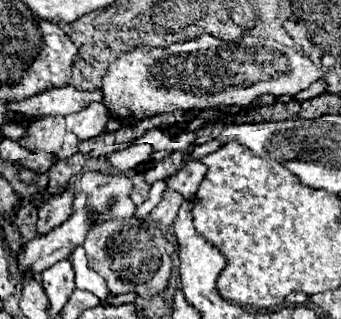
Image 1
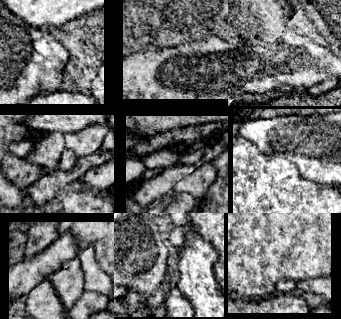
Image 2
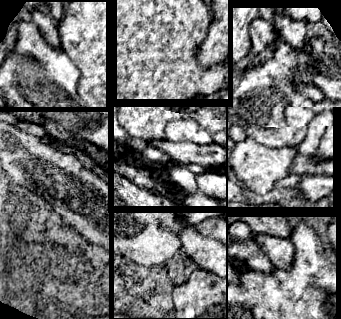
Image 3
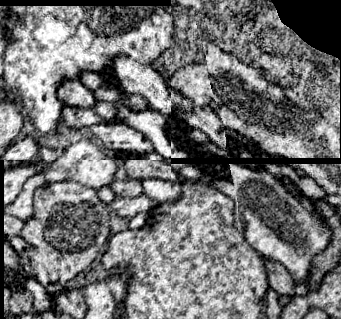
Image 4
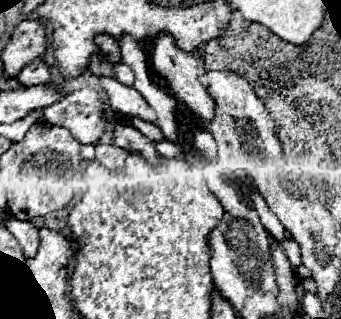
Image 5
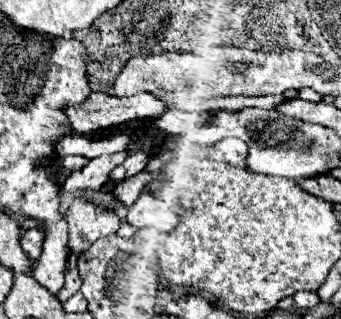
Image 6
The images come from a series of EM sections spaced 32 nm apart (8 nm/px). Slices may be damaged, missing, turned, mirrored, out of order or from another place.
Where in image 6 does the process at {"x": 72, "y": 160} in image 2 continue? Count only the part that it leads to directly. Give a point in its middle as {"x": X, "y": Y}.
{"x": 74, "y": 163}

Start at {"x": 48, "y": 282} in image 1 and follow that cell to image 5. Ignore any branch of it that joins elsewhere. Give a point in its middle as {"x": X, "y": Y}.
{"x": 10, "y": 107}

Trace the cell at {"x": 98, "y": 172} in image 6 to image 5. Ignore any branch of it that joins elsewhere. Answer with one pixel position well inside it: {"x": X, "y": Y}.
{"x": 128, "y": 101}

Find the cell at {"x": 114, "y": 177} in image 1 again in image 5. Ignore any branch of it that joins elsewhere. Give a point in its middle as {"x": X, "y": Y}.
{"x": 82, "y": 112}

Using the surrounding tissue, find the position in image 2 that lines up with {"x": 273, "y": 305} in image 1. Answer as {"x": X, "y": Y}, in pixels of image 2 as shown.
{"x": 262, "y": 291}

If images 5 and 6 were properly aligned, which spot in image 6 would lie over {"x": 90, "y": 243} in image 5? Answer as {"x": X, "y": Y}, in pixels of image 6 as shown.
{"x": 204, "y": 270}

